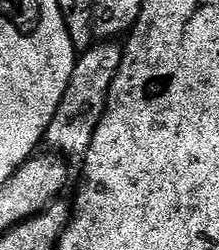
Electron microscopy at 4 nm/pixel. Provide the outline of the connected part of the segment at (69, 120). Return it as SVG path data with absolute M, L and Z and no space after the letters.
M101 40L78 57L71 72L71 84L67 84L67 92L63 92L55 120L51 120L45 133L45 142L50 151L61 156L83 156L87 152L91 136L95 136L95 128L99 128L99 120L103 120L107 96L111 92L111 84L115 84L124 55L124 49L116 41Z

